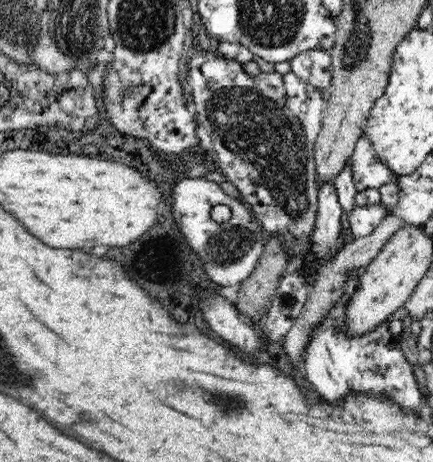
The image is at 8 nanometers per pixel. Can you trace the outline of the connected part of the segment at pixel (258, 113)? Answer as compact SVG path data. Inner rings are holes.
M207 51L194 52L185 65L184 83L190 107L211 134L225 180L235 185L262 228L280 240L288 262L295 258L299 264L295 272L308 272L313 286L323 266L347 246L344 240L350 234L350 229L341 227L334 245L318 261L311 257L319 188L314 147L322 128L324 91L302 81L293 71L247 75L240 62Z

